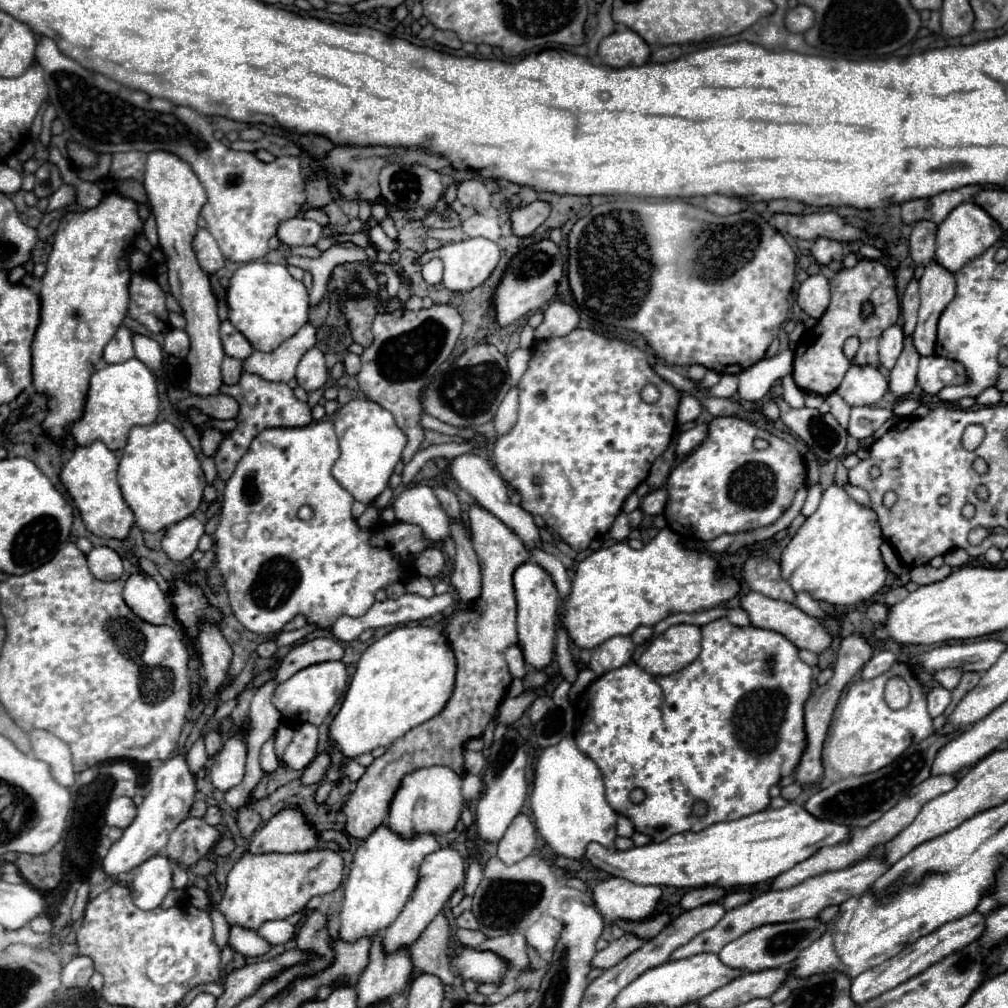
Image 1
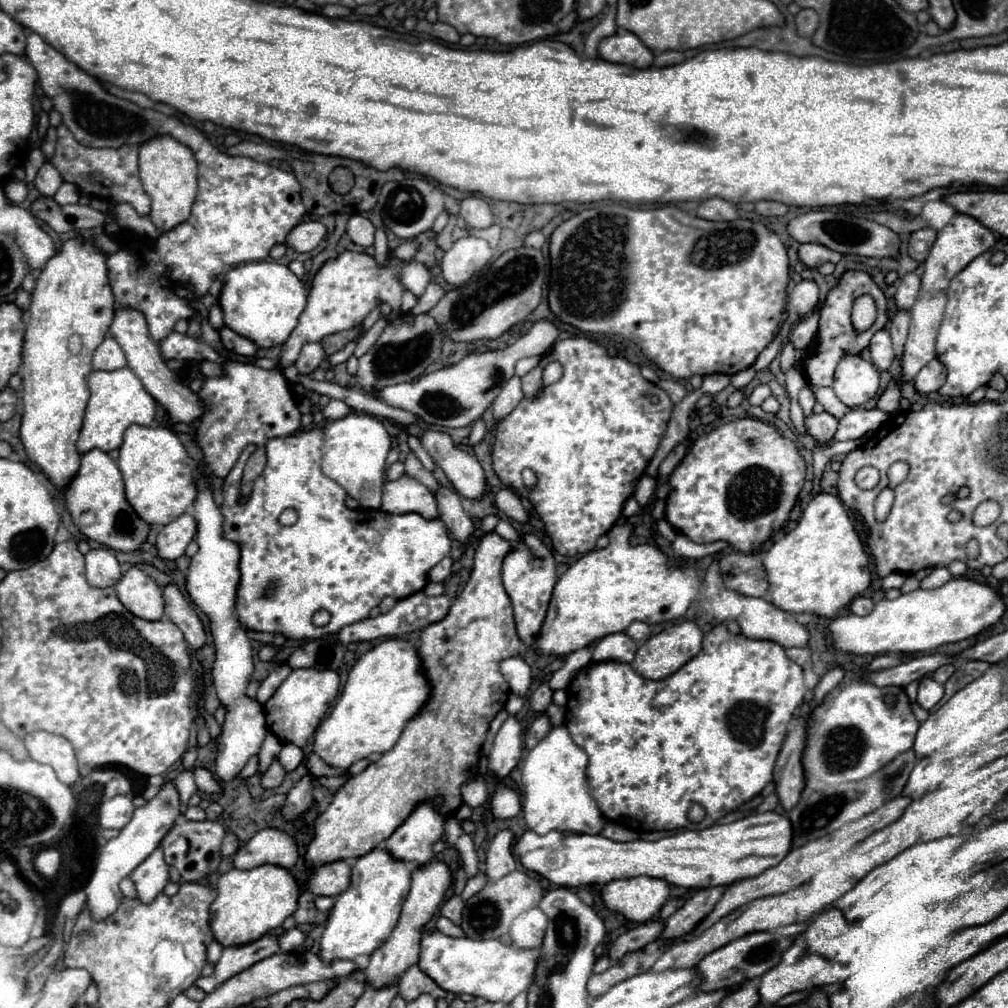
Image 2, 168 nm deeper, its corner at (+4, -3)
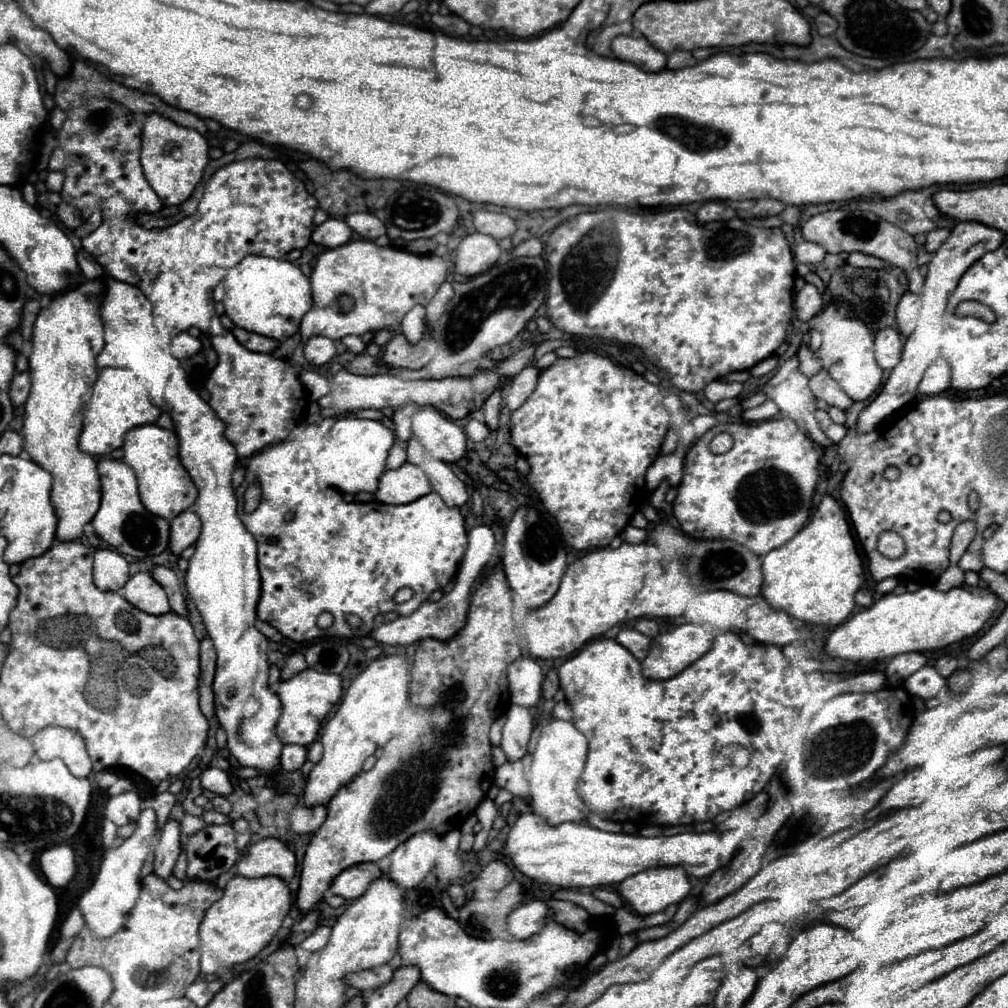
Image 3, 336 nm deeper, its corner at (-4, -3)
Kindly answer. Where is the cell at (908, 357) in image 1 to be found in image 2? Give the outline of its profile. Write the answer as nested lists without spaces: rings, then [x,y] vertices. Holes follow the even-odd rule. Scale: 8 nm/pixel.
[[[901,309],[895,313],[895,317],[891,319],[889,323],[889,333],[891,333],[891,339],[893,339],[893,349],[895,349],[895,355],[901,357],[903,355],[903,343],[907,339],[907,331],[909,331],[909,311],[907,309]]]

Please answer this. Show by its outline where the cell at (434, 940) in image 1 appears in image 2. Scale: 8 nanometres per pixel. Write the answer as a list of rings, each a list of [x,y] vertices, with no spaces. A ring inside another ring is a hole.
[[[413,965],[411,969],[407,969],[399,977],[399,981],[397,981],[397,995],[403,997],[405,1001],[413,1001],[413,999],[417,999],[423,993],[429,993],[435,999],[445,997],[445,991],[433,979],[429,979],[417,965]]]

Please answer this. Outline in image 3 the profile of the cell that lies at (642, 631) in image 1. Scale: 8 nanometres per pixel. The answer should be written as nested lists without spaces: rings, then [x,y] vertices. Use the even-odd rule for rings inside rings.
[[[639,619],[635,623],[635,629],[647,637],[655,637],[660,632],[659,625],[653,621],[653,619]]]

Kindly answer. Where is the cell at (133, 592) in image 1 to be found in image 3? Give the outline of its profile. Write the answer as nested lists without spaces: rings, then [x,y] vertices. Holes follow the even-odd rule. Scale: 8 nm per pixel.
[[[135,573],[119,593],[149,615],[165,615],[171,611],[163,587],[149,573]]]

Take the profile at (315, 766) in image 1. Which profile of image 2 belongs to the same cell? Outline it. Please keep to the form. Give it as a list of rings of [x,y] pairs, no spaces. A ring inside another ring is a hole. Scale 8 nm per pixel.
[[[305,775],[289,793],[287,793],[287,801],[281,809],[281,815],[285,821],[295,821],[297,817],[301,817],[309,807],[315,805],[313,799],[313,787],[311,787],[311,777]]]

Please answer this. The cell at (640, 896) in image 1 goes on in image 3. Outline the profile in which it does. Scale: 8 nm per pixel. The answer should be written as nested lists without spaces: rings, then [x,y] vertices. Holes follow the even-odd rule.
[[[655,867],[619,883],[619,895],[639,913],[653,915],[687,897],[691,885],[681,867]]]

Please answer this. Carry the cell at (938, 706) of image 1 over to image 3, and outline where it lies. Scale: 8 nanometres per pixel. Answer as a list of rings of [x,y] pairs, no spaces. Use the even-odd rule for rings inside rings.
[[[925,665],[923,669],[919,669],[911,677],[907,677],[903,683],[903,687],[911,695],[921,697],[921,699],[933,699],[945,685],[947,685],[947,681],[929,665]]]

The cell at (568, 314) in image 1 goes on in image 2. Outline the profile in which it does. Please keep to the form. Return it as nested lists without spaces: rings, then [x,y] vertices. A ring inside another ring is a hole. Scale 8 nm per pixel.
[[[537,321],[529,329],[529,333],[525,333],[521,339],[517,339],[513,345],[505,347],[503,351],[471,353],[451,367],[433,371],[411,383],[389,385],[387,389],[379,389],[379,393],[373,393],[373,395],[389,403],[391,407],[399,407],[421,417],[429,425],[465,427],[475,423],[485,413],[485,409],[495,401],[503,385],[513,377],[515,363],[519,359],[531,357],[531,355],[543,355],[555,343],[557,335],[559,335],[559,329],[553,323]]]

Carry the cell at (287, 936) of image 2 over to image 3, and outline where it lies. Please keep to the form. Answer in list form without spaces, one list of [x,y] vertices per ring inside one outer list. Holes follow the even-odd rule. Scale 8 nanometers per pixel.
[[[317,927],[317,929],[301,943],[301,947],[307,949],[307,951],[319,951],[319,949],[327,943],[329,935],[331,935],[331,929],[329,929],[329,927]]]

